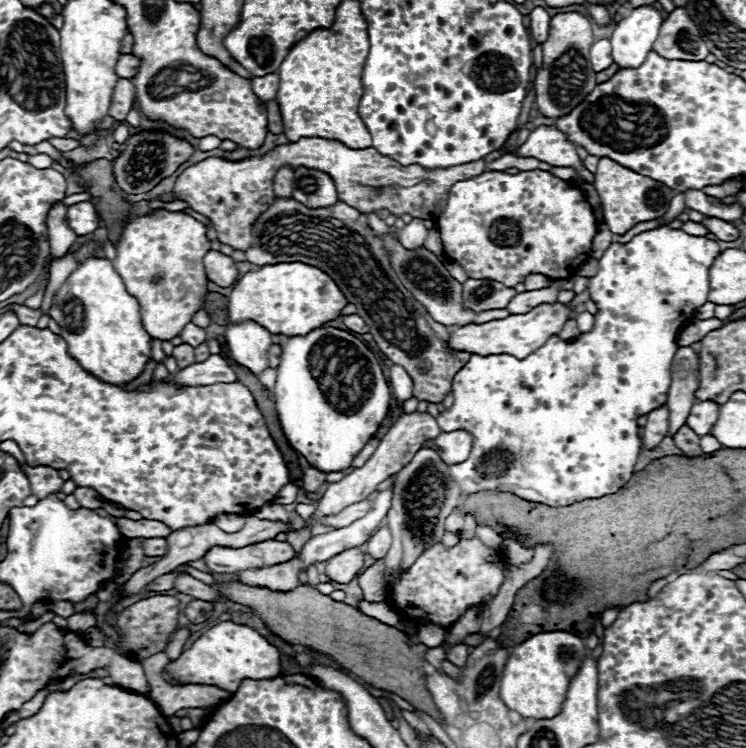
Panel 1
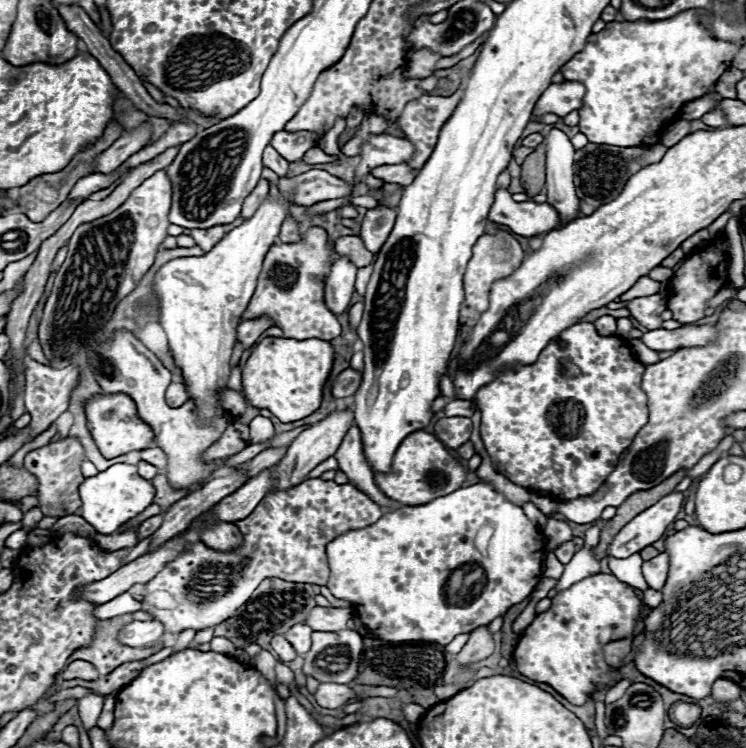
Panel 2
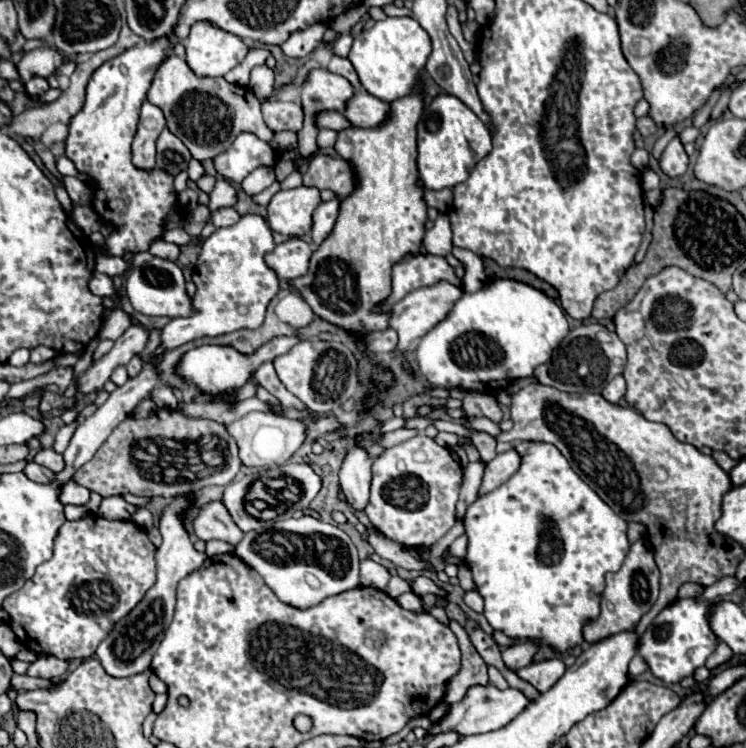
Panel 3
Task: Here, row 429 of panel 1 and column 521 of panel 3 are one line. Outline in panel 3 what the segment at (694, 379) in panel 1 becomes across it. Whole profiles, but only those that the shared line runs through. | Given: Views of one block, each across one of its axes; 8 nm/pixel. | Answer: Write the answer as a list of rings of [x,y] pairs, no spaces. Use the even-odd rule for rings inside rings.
[[[552,658],[546,662],[532,662],[530,666],[518,670],[516,674],[522,680],[530,682],[538,692],[546,692],[562,678],[564,672],[566,672],[564,662],[560,658]]]

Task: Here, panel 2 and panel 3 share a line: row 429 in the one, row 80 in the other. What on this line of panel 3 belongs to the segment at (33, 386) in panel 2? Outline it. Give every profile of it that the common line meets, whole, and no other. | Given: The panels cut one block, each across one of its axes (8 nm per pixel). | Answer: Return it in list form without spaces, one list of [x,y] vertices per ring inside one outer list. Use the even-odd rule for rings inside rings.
[[[34,76],[34,78],[30,78],[30,80],[26,82],[26,92],[28,92],[28,94],[42,94],[42,92],[46,92],[48,88],[50,88],[50,84],[48,84],[48,80],[42,78],[42,76]]]

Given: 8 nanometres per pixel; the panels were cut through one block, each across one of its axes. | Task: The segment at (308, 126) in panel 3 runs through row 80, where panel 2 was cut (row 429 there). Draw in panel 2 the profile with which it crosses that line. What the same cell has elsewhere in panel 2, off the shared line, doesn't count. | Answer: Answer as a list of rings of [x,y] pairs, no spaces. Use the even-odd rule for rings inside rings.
[[[342,408],[342,410],[334,410],[332,414],[328,414],[328,416],[326,416],[324,420],[320,420],[318,424],[312,424],[310,428],[306,428],[306,430],[290,444],[288,454],[286,454],[286,456],[280,460],[280,464],[276,466],[276,490],[286,490],[286,486],[296,486],[298,482],[302,482],[302,478],[304,478],[312,468],[316,468],[322,460],[330,458],[330,456],[338,450],[344,434],[346,434],[346,430],[348,430],[352,424],[354,424],[354,410],[352,410],[352,408]]]

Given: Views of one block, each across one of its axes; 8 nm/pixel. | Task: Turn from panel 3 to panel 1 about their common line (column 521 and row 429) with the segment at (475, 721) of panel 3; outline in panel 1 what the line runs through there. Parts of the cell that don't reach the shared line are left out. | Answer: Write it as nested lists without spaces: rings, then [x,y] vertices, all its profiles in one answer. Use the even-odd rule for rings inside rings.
[[[694,402],[686,426],[692,428],[696,432],[696,436],[706,436],[712,432],[716,420],[718,420],[718,412],[720,406],[716,406],[716,402]]]

